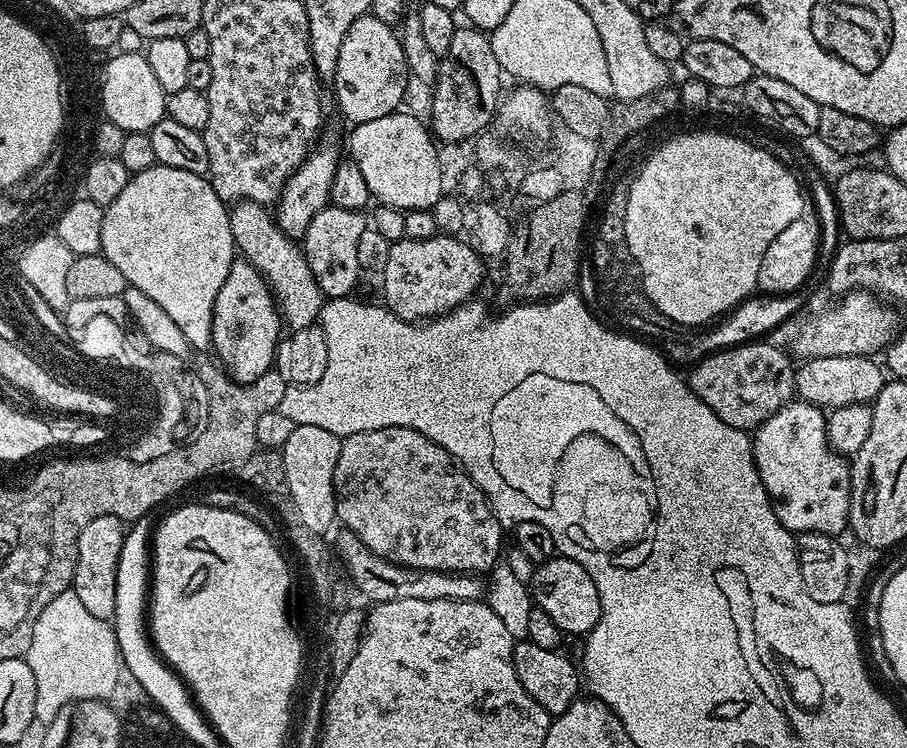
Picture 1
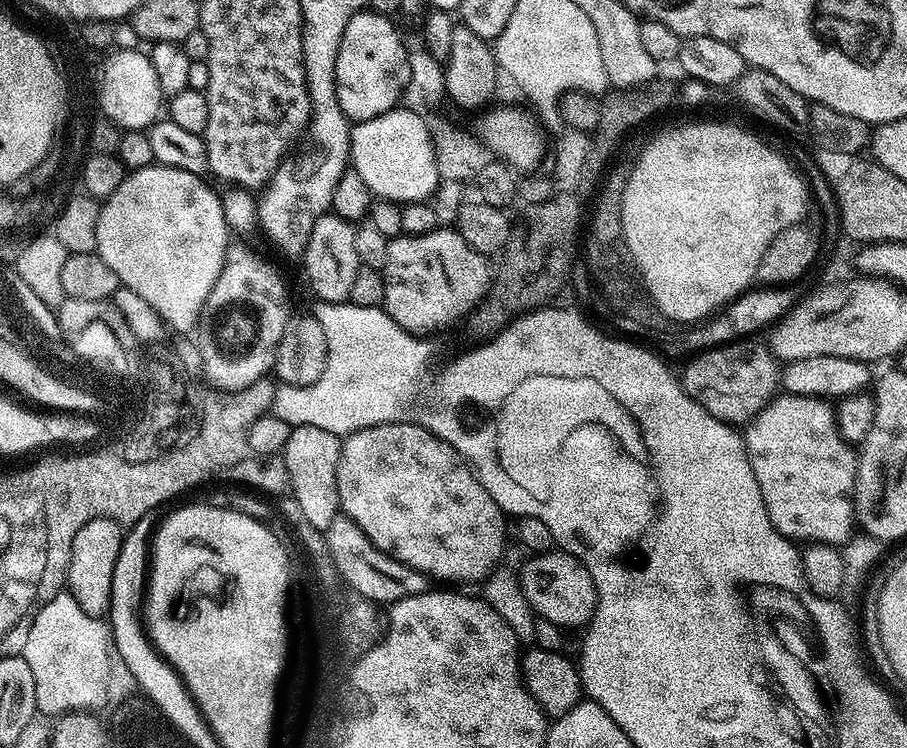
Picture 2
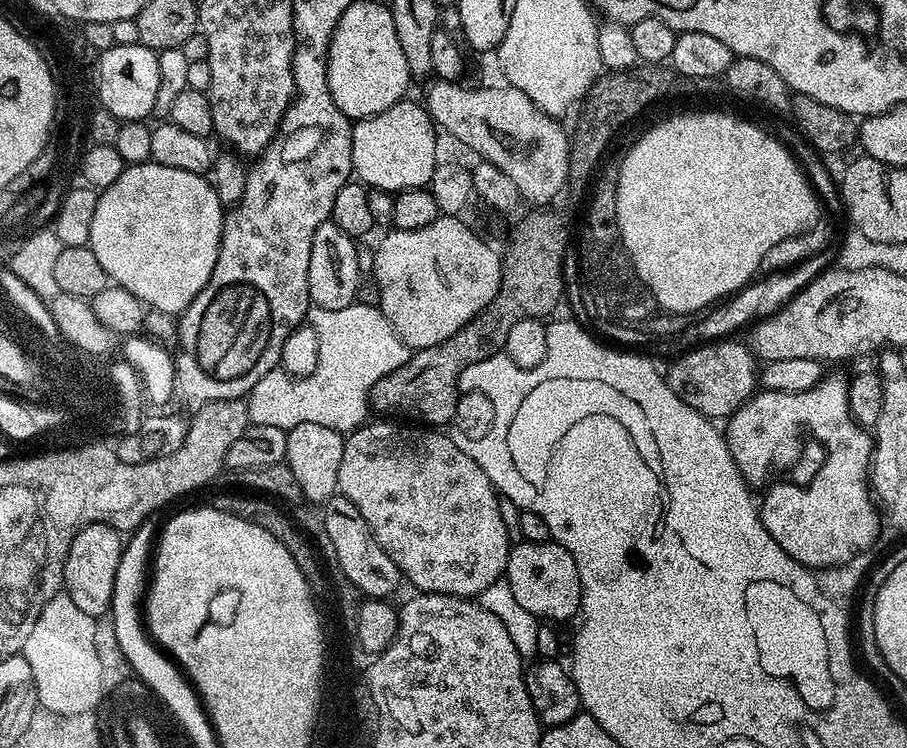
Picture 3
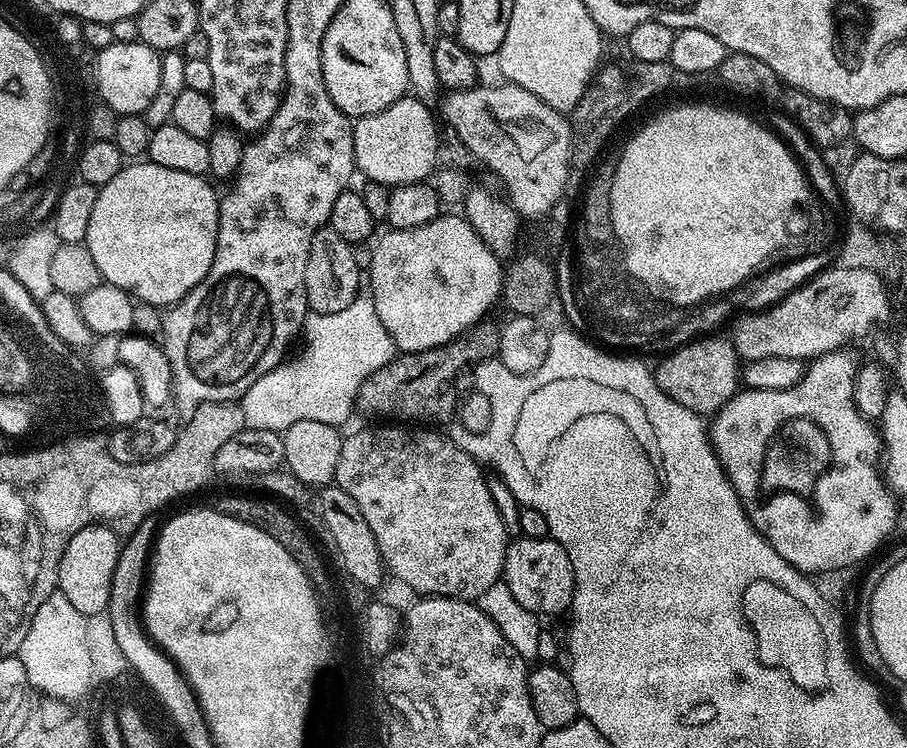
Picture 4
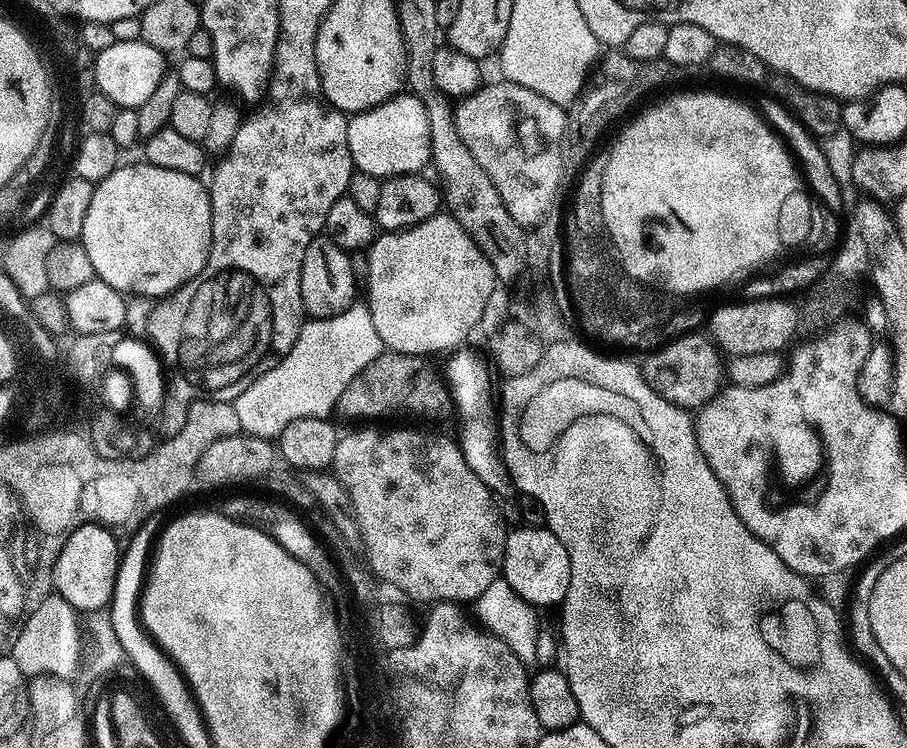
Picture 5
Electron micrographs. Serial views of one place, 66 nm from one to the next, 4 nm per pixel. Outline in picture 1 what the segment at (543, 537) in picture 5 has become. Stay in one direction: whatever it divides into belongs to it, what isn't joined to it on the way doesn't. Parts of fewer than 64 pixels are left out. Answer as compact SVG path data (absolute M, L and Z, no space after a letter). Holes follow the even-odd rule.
M562 555L551 556L546 562L531 569L530 593L535 607L546 610L561 632L569 637L580 636L591 632L592 627L600 620L600 595L594 578L578 562Z

